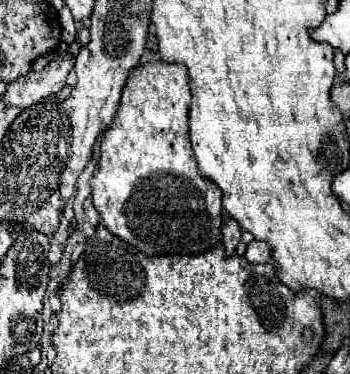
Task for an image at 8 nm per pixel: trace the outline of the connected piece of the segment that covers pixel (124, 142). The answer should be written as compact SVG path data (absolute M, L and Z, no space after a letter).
M148 62L132 68L114 122L100 142L98 166L90 178L92 202L104 226L118 238L130 242L148 256L200 254L220 242L222 192L196 170L194 152L188 138L190 86L188 70L182 64Z

